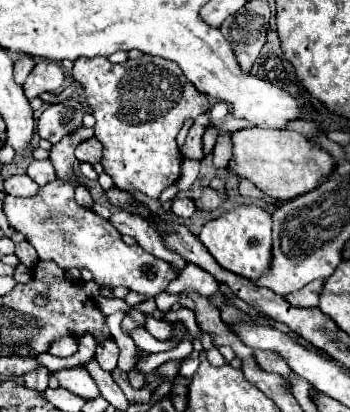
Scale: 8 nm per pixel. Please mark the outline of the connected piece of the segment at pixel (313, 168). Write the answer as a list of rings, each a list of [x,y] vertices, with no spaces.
[[[242,129],[232,133],[234,153],[230,167],[236,175],[250,179],[264,195],[276,201],[290,201],[304,193],[310,193],[322,185],[334,171],[334,159],[322,147],[316,147],[304,135],[296,131],[276,129]]]

